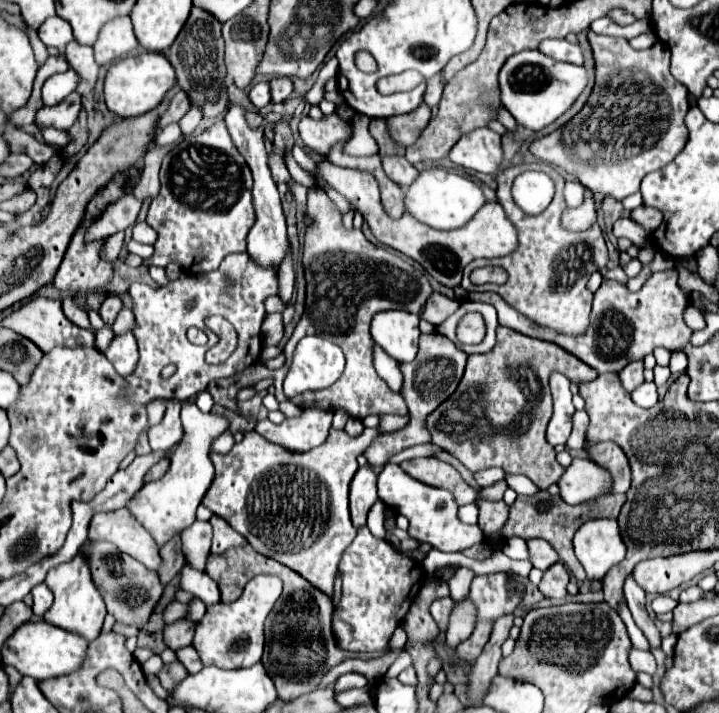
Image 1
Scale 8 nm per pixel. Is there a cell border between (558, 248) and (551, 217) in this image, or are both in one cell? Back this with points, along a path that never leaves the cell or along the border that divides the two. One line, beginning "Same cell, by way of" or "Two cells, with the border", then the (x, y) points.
Same cell, by way of (553, 233)

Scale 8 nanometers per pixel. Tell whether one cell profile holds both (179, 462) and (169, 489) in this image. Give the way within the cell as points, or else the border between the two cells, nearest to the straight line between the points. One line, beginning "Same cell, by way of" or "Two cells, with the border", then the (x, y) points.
Same cell, by way of (173, 476)

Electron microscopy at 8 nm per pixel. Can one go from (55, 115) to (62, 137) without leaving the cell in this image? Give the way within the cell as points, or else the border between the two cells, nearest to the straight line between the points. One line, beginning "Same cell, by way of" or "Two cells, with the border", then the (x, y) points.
Two cells, with the border (35, 120), (37, 121), (37, 124), (39, 124), (39, 126), (54, 126), (56, 127), (56, 129), (68, 132)

